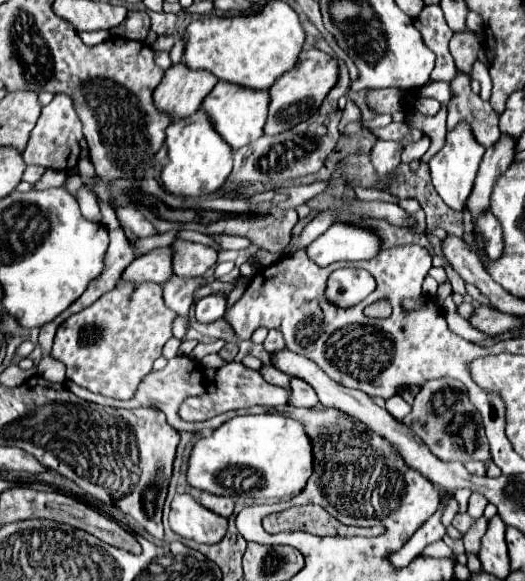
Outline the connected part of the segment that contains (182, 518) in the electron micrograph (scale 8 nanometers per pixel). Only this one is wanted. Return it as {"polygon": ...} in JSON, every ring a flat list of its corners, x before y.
{"polygon":[[175,495,169,513,170,528,180,537,195,543,213,545,225,537,227,519,209,513,191,495]]}

